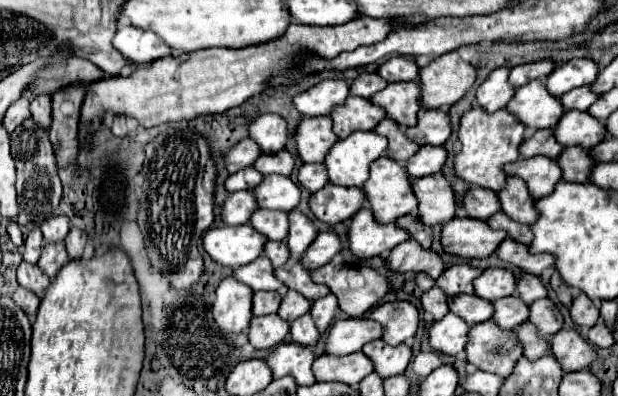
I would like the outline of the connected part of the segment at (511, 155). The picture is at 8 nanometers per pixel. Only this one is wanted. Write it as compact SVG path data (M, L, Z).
M481 107L469 109L461 117L459 125L459 141L463 147L459 155L455 155L457 177L499 193L503 189L503 183L507 181L503 165L517 159L519 145L523 143L523 139L525 139L525 125L517 117L509 115L507 109L499 109L495 113L481 111Z

